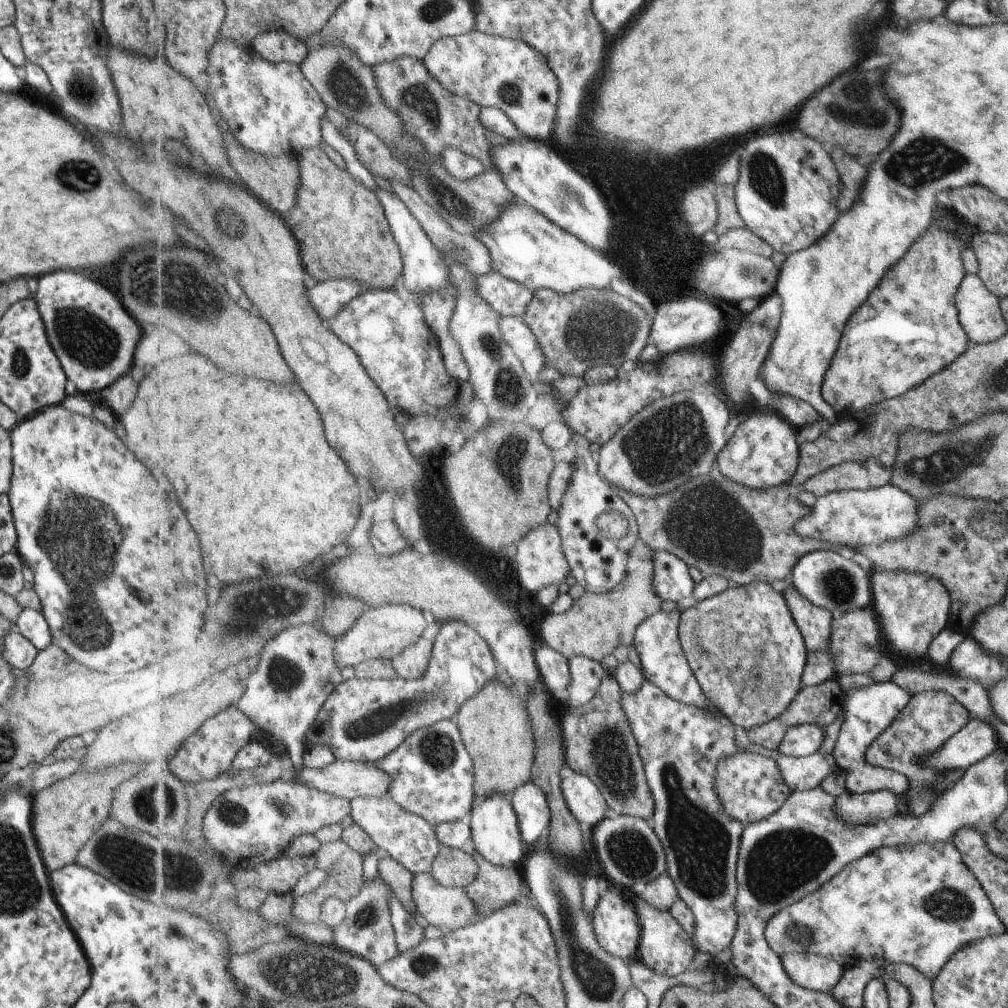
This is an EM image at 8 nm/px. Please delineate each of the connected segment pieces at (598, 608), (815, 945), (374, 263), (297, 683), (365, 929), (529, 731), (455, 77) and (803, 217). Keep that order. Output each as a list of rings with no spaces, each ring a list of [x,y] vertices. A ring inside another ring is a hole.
[[[641,541],[630,554],[626,577],[610,591],[587,593],[575,600],[574,605],[561,614],[549,612],[541,631],[546,644],[568,659],[575,655],[589,655],[603,660],[613,654],[617,646],[635,644],[637,627],[652,614],[661,611],[662,598],[654,587],[654,550]]]
[[[951,841],[936,842],[929,844],[915,843],[914,845],[899,845],[894,847],[883,847],[867,853],[859,860],[851,861],[843,870],[835,873],[831,880],[827,881],[819,890],[812,895],[806,896],[796,902],[793,906],[780,910],[769,922],[766,928],[766,939],[775,952],[780,954],[816,954],[826,959],[833,959],[841,966],[847,967],[859,961],[867,961],[879,967],[890,965],[891,963],[905,963],[913,966],[915,970],[923,973],[929,980],[943,970],[946,962],[954,956],[955,952],[963,950],[965,946],[973,944],[977,940],[985,937],[993,937],[1007,932],[1003,922],[996,914],[989,896],[982,889],[981,883],[975,878],[974,873],[962,862],[962,855]]]
[[[319,147],[303,149],[298,158],[301,167],[300,187],[286,222],[298,238],[301,260],[308,275],[319,283],[329,279],[354,278],[367,286],[368,290],[393,288],[399,274],[404,272],[402,250],[377,193],[359,184],[349,170],[339,168]]]
[[[299,625],[284,630],[266,644],[265,650],[261,652],[257,669],[249,679],[249,688],[242,698],[236,701],[237,706],[258,726],[263,736],[281,740],[285,744],[294,766],[297,767],[304,764],[304,754],[311,738],[307,734],[310,734],[315,725],[320,708],[336,685],[344,682],[341,667],[335,658],[335,647],[336,640],[331,635],[312,625]]]
[[[379,874],[376,879],[365,877],[361,890],[346,902],[346,919],[336,926],[336,946],[351,954],[362,956],[376,967],[393,960],[401,952],[396,941],[391,903],[393,887]]]
[[[495,678],[458,710],[457,725],[474,758],[477,800],[482,801],[493,793],[511,796],[519,786],[532,779],[536,738],[528,707],[526,696],[517,686],[507,688]]]
[[[475,28],[466,35],[438,40],[423,61],[453,94],[506,112],[525,137],[547,140],[554,134],[561,83],[547,57],[525,41],[485,34]]]
[[[797,128],[750,140],[740,152],[740,179],[735,186],[738,211],[746,222],[746,227],[786,256],[809,248],[820,240],[821,232],[833,226],[838,216],[837,200],[841,194],[841,174],[837,172],[830,154],[831,151],[825,150],[818,140]],[[801,226],[805,226],[805,236],[801,234]],[[811,226],[813,230],[819,230],[819,234],[809,234]]]

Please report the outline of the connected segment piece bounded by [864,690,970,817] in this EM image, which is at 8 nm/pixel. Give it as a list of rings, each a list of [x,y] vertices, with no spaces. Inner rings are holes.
[[[932,690],[915,693],[895,721],[866,750],[864,763],[891,769],[906,776],[908,782],[906,794],[910,801],[906,804],[906,813],[901,817],[924,815],[942,795],[941,791],[936,791],[931,786],[944,776],[945,770],[922,765],[917,759],[939,750],[945,741],[965,728],[969,718],[970,714],[966,707],[946,691]]]

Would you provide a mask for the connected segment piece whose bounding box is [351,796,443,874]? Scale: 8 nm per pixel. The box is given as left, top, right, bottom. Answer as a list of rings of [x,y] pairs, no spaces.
[[[385,797],[354,798],[352,802],[353,822],[357,823],[377,843],[380,853],[385,853],[399,861],[413,874],[431,873],[442,848],[442,842],[434,826],[426,818],[416,815],[398,802]]]

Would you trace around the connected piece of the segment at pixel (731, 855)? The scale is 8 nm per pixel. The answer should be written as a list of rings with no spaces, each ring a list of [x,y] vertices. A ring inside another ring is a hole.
[[[647,678],[634,693],[623,692],[622,707],[638,740],[646,775],[656,800],[656,811],[651,823],[669,858],[670,877],[677,885],[679,897],[694,911],[695,948],[708,956],[714,956],[731,947],[738,932],[738,853],[745,824],[723,809],[724,804],[716,789],[718,764],[742,752],[737,744],[736,724],[725,715],[714,715],[699,705],[687,705],[671,698]]]

